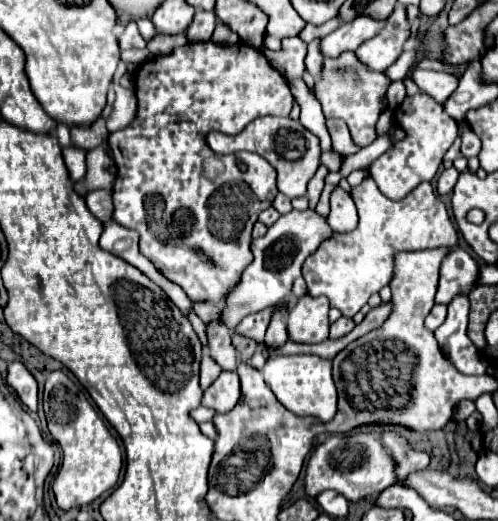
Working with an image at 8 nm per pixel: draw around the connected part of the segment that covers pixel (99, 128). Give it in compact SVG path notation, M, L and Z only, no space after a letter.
M100 116L90 126L72 126L70 136L72 136L72 144L76 144L76 146L80 146L84 150L92 150L92 148L96 148L96 146L106 142L106 138L108 138L106 122Z

